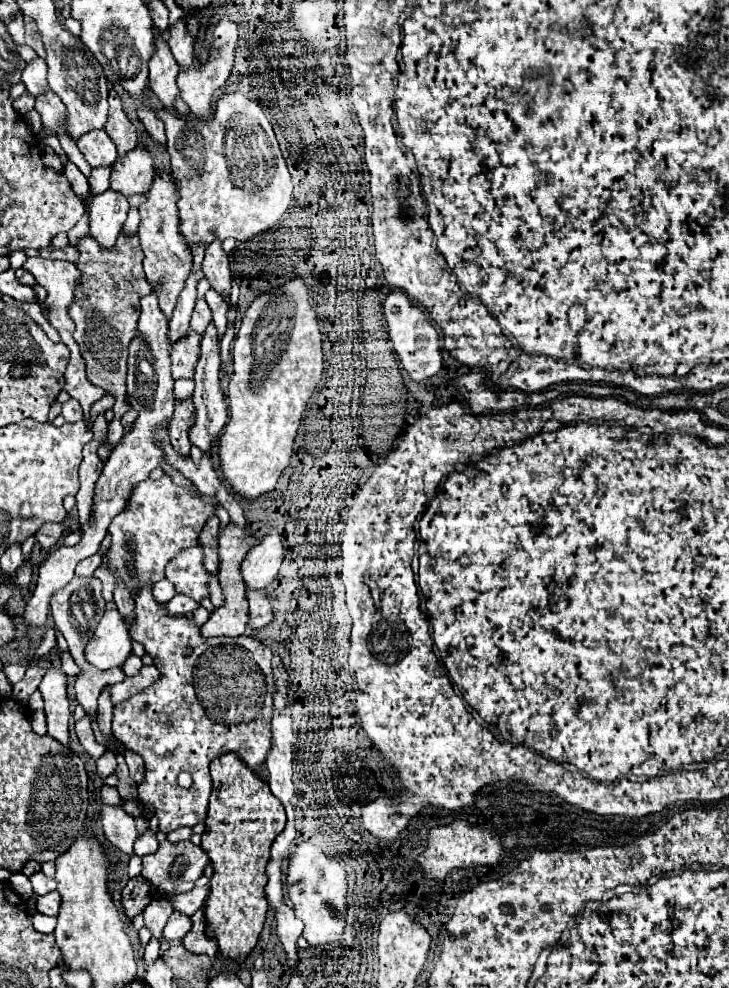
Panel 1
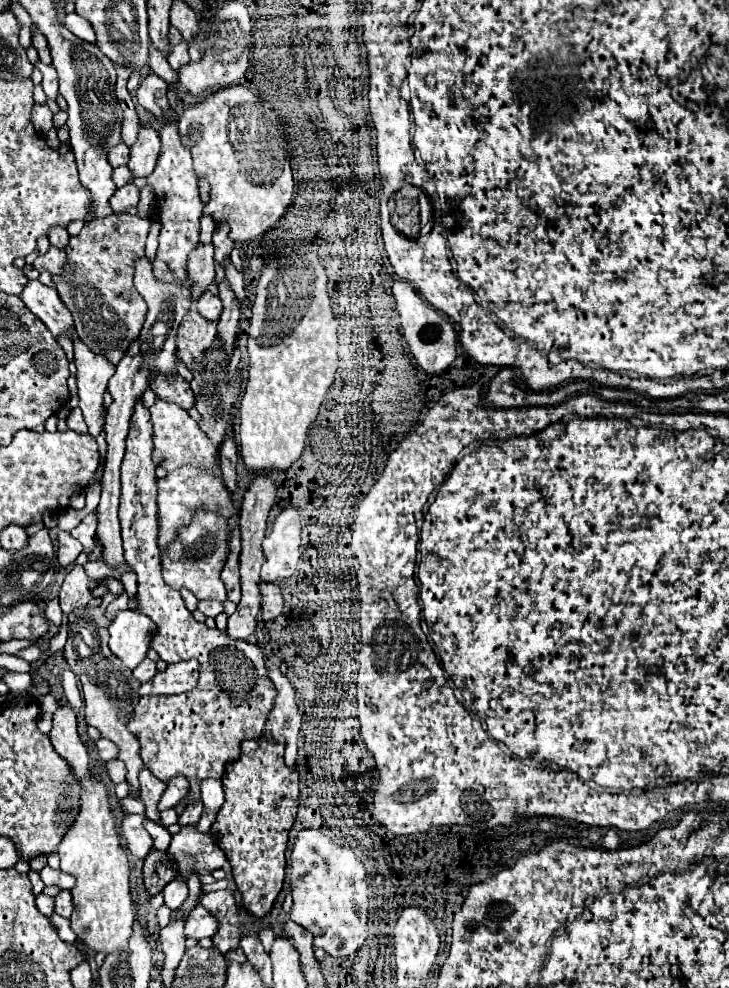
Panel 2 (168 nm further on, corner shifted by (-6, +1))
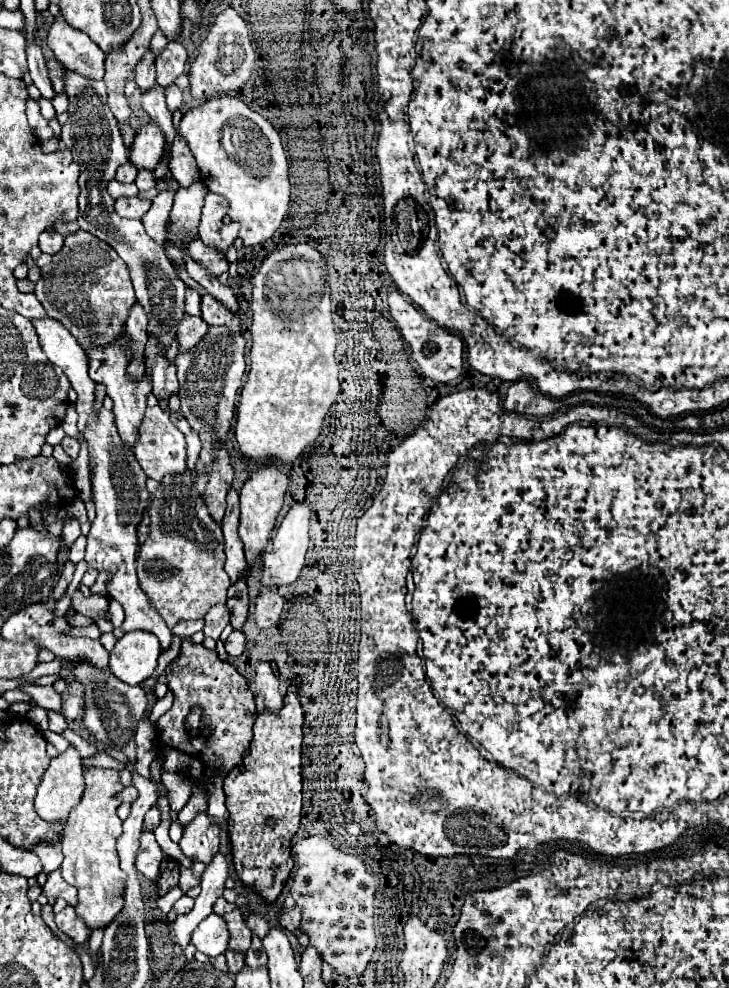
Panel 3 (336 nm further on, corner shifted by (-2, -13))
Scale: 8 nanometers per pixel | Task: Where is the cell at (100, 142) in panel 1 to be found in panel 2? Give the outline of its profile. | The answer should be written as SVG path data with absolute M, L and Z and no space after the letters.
M120 142L118 146L114 146L114 148L110 150L108 160L110 160L110 164L116 168L116 166L126 166L126 164L128 164L128 156L130 156L130 148L128 148L124 142Z

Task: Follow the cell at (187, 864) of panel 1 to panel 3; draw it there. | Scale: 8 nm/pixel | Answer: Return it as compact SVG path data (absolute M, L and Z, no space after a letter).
M198 814L186 828L182 834L180 850L184 852L184 856L192 858L194 862L202 862L208 864L212 862L212 858L218 852L218 834L220 834L220 826L212 824L210 818L206 814Z

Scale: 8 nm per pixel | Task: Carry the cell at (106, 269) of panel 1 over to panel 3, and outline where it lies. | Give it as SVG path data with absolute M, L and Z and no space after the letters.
M84 230L70 234L60 254L54 254L52 262L42 266L42 278L36 284L34 294L40 298L46 314L62 322L68 332L74 334L84 352L118 342L128 312L136 304L128 266L112 246Z

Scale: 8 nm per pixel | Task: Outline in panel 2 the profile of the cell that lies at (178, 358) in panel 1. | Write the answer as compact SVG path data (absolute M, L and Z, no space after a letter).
M192 308L180 328L178 328L178 336L176 336L176 346L178 346L178 358L192 370L194 368L194 360L202 356L202 352L206 352L214 338L216 338L216 324L218 322L210 322L204 320L196 308Z

